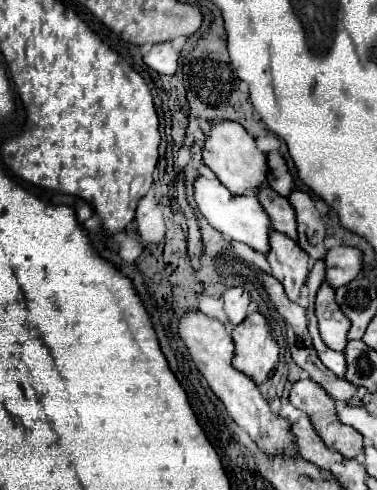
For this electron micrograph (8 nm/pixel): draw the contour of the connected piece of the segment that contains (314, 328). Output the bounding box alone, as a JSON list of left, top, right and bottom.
[308,306,346,376]

